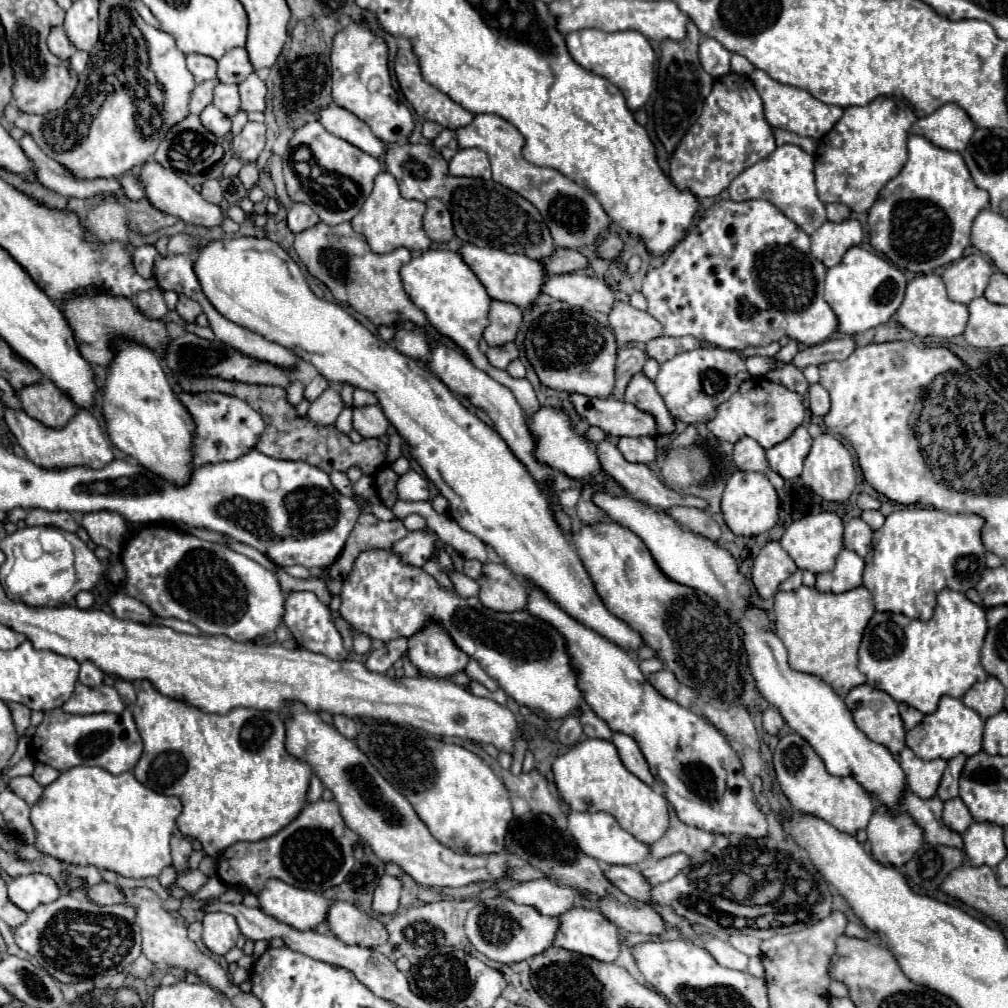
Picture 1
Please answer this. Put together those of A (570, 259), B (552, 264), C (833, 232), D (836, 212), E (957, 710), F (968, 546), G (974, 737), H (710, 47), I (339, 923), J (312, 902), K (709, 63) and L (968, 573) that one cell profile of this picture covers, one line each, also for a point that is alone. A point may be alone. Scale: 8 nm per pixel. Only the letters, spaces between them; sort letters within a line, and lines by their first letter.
A B
C
D
E G
F L
H K
I
J

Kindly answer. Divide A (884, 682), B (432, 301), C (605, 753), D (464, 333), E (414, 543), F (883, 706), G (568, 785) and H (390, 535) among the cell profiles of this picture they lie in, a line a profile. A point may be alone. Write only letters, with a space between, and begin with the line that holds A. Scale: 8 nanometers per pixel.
A
B D
C G
E
F
H

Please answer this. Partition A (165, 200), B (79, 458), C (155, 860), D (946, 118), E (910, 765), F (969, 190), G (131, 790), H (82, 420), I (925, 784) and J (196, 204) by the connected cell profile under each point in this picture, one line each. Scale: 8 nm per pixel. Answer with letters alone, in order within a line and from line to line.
A J
B H
C G
D
E I
F

